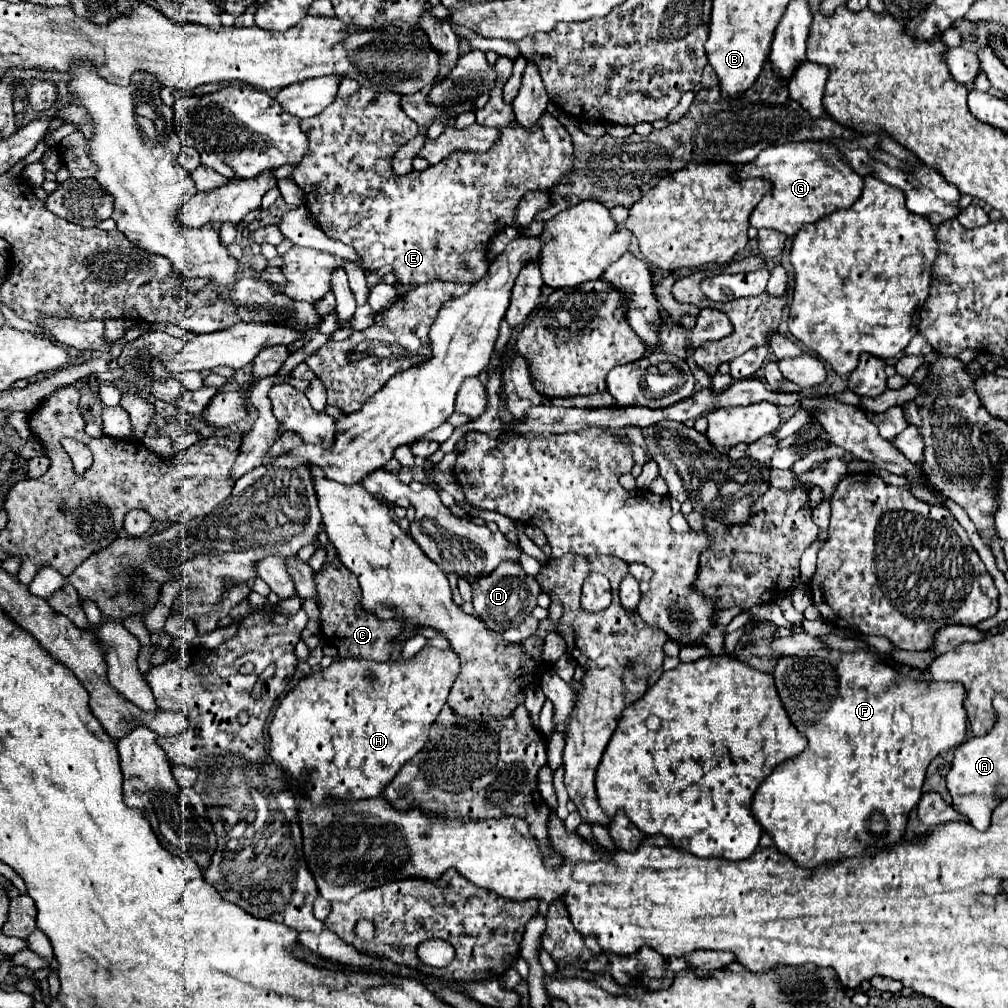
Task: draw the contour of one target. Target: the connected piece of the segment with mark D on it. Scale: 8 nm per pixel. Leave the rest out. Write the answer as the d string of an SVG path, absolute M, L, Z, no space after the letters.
M505 562L493 574L473 582L473 608L475 608L475 614L491 630L503 632L507 628L519 626L521 620L525 620L531 614L531 610L535 608L535 600L537 600L539 592L541 592L541 588L539 588L539 582L535 578L525 576L525 572L519 564Z

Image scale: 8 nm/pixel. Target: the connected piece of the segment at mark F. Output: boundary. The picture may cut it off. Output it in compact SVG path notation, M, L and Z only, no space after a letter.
M817 650L817 652L811 652L811 658L781 656L781 658L777 658L777 664L773 668L773 678L775 678L779 698L781 698L791 722L809 740L807 750L803 750L799 756L793 756L793 758L781 762L771 772L771 776L765 778L761 788L757 788L753 804L751 804L753 816L763 826L763 830L771 834L771 838L775 840L775 846L781 852L789 854L797 864L801 864L805 868L815 868L817 864L823 864L823 862L837 862L837 860L851 858L851 856L863 856L863 854L867 854L867 848L877 850L877 848L889 846L893 842L899 842L903 832L905 832L907 816L917 806L917 802L921 798L921 786L923 786L925 770L927 770L929 762L939 752L955 748L955 746L965 742L965 734L967 734L967 712L963 706L965 704L965 686L957 684L957 682L911 680L911 678L903 676L895 666L887 664L877 652L871 652L871 650L857 650L851 654L841 654L835 650Z

